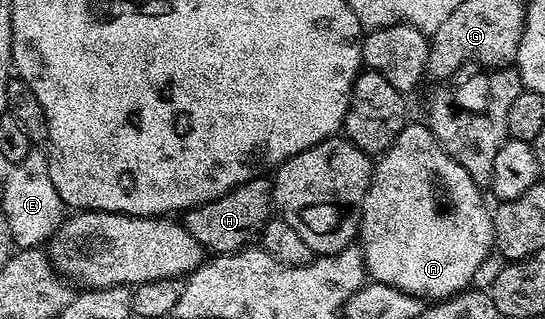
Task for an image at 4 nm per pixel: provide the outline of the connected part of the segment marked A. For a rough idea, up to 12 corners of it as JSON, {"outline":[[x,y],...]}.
{"outline":[[427,124],[379,154],[372,281],[465,292],[494,249],[481,186]]}

